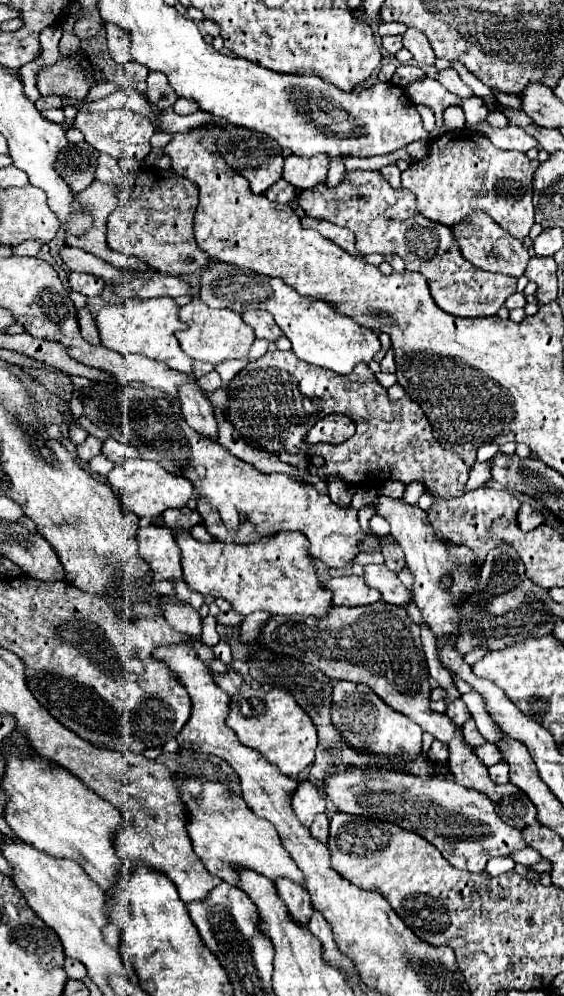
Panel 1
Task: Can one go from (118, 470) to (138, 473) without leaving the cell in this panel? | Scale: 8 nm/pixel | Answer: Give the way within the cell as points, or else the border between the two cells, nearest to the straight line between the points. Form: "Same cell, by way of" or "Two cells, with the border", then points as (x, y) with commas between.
Same cell, by way of (124, 483)

